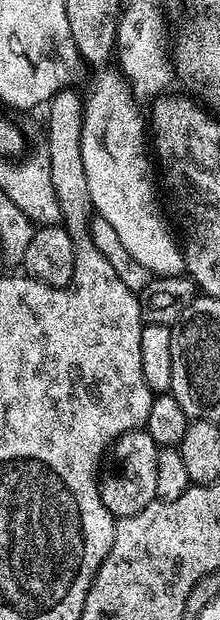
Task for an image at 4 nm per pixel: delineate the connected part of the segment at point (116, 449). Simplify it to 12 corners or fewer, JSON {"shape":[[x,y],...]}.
{"shape":[[146,430],[115,439],[101,468],[105,510],[157,498],[160,447]]}

